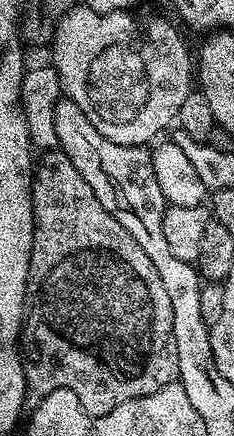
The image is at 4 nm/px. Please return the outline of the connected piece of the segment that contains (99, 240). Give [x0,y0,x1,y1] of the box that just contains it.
[19,150,179,416]

